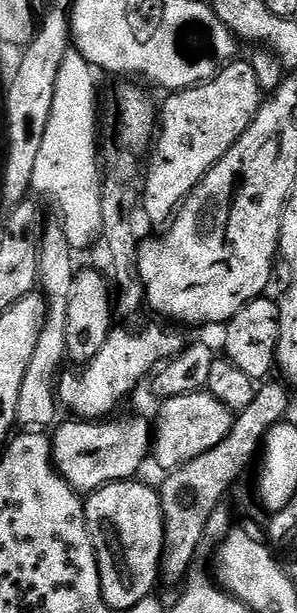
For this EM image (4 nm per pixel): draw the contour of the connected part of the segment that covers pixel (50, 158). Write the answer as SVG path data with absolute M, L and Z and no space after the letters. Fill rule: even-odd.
M70 52L62 60L58 84L54 88L54 108L42 152L34 164L32 190L45 194L60 209L59 221L73 251L88 250L101 241L102 162L96 159L96 78L94 68L81 56ZM93 74L93 75L92 75Z

